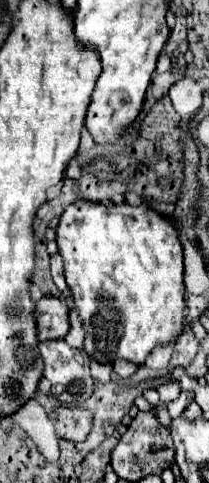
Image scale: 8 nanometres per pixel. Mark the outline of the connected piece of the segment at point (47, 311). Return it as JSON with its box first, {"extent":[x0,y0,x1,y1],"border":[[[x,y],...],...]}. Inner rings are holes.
{"extent":[36,296,70,340],"border":[[[42,296],[36,302],[36,326],[40,340],[64,338],[70,330],[68,322],[68,306],[56,296]]]}

